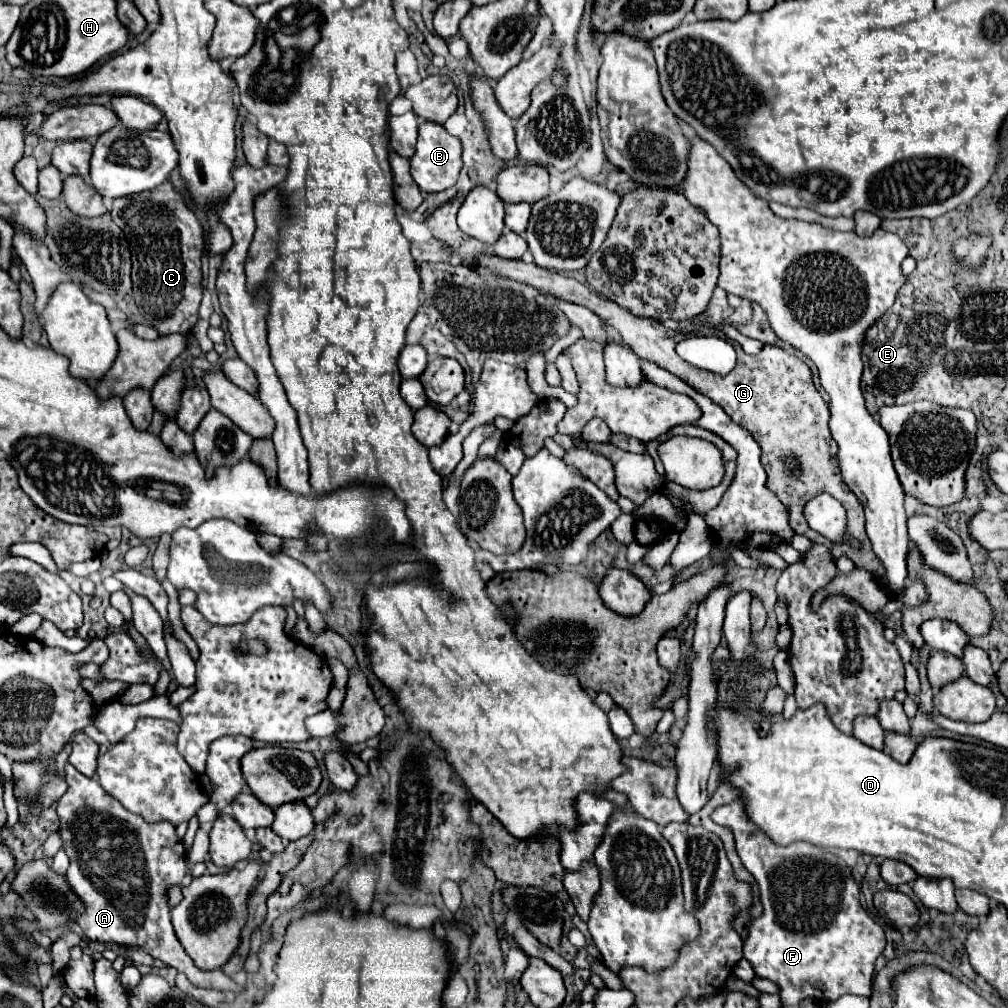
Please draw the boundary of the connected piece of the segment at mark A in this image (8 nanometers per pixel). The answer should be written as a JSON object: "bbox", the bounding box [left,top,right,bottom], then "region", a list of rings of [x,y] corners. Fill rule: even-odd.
{"bbox":[56,763,242,993],"region":[[[66,763],[64,771],[66,771],[66,781],[68,781],[68,791],[56,803],[56,813],[60,819],[58,833],[64,841],[62,849],[70,857],[70,867],[66,871],[68,885],[72,887],[76,897],[84,901],[84,915],[80,919],[76,919],[84,937],[94,943],[116,943],[116,945],[124,945],[124,947],[140,947],[154,959],[160,959],[166,965],[184,973],[198,987],[232,991],[232,993],[242,991],[242,987],[234,985],[232,979],[222,973],[222,969],[200,971],[194,965],[194,961],[188,957],[188,953],[182,949],[180,941],[176,939],[176,933],[170,923],[168,887],[180,885],[182,879],[186,877],[186,859],[182,859],[184,845],[176,837],[174,825],[146,823],[140,815],[128,813],[118,799],[114,799],[100,787],[100,783],[96,779],[82,775],[70,763]]]}

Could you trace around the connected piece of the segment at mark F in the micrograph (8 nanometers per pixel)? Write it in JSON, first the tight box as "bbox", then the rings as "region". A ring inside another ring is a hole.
{"bbox":[712,799,886,1005],"region":[[[734,799],[728,805],[720,805],[718,809],[714,809],[712,819],[732,829],[736,839],[736,851],[744,867],[754,875],[760,887],[764,913],[748,925],[748,939],[744,943],[744,959],[750,961],[754,975],[778,983],[780,999],[784,1005],[800,1005],[800,1001],[806,997],[820,1001],[820,993],[826,1001],[834,1001],[846,993],[870,997],[874,961],[884,951],[886,937],[884,929],[876,925],[862,909],[860,889],[848,865],[834,853],[820,849],[812,843],[798,841],[790,843],[788,847],[772,843],[768,835],[756,829],[754,823],[748,819],[744,799]]]}

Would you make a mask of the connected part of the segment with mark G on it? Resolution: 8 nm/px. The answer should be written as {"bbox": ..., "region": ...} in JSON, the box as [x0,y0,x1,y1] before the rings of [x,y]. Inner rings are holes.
{"bbox":[478,255,888,591],"region":[[[482,255],[478,259],[478,265],[484,269],[490,269],[494,275],[532,285],[540,293],[548,291],[560,299],[586,305],[596,315],[600,315],[608,325],[612,325],[612,329],[616,329],[616,333],[632,347],[632,351],[638,357],[648,359],[648,361],[668,369],[670,373],[674,373],[680,379],[686,379],[686,383],[696,387],[696,391],[708,395],[714,403],[724,407],[724,411],[732,417],[732,421],[738,423],[740,427],[744,427],[752,435],[752,439],[756,439],[756,443],[762,447],[762,465],[764,465],[764,471],[768,473],[766,485],[768,485],[768,489],[774,491],[774,495],[780,497],[780,503],[788,509],[790,525],[794,527],[794,531],[808,537],[813,542],[822,543],[835,560],[838,560],[842,555],[849,556],[858,567],[866,567],[868,571],[872,571],[876,575],[876,581],[888,591],[886,581],[884,581],[884,569],[878,563],[878,559],[870,547],[870,541],[866,537],[866,531],[864,531],[862,505],[856,499],[856,495],[850,491],[850,487],[842,481],[840,471],[836,469],[838,443],[832,439],[832,433],[828,429],[828,421],[830,421],[828,403],[816,391],[816,387],[812,383],[810,367],[804,361],[800,361],[796,355],[792,355],[776,345],[764,345],[760,349],[760,353],[748,355],[742,351],[742,347],[738,343],[732,341],[732,345],[738,353],[738,363],[728,375],[718,375],[718,373],[712,373],[706,369],[698,369],[698,367],[690,365],[688,361],[684,361],[682,357],[678,357],[678,353],[674,351],[674,343],[678,343],[682,339],[680,331],[672,331],[656,319],[636,317],[628,309],[620,307],[618,303],[614,303],[610,299],[600,297],[590,287],[578,283],[572,277],[562,277],[556,271],[540,269],[534,263],[502,259],[496,255],[490,255],[490,257]],[[820,493],[830,493],[834,499],[838,499],[844,505],[846,519],[848,519],[848,533],[860,541],[859,551],[854,551],[846,543],[833,545],[827,538],[808,527],[802,511],[804,511],[806,503]]]}

